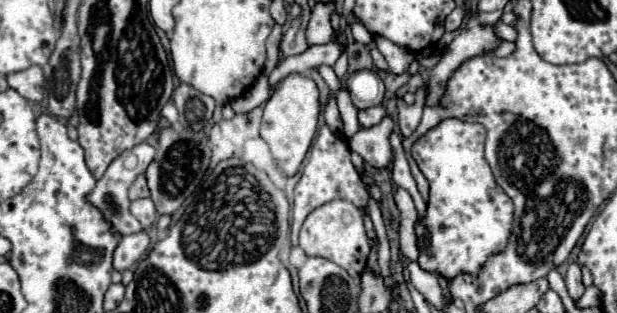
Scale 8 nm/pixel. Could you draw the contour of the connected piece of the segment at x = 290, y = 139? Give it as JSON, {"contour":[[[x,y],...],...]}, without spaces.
{"contour":[[[291,74],[277,84],[271,98],[265,104],[261,120],[261,138],[269,144],[275,164],[283,170],[285,176],[295,176],[313,138],[317,132],[319,120],[319,90],[311,78]]]}

